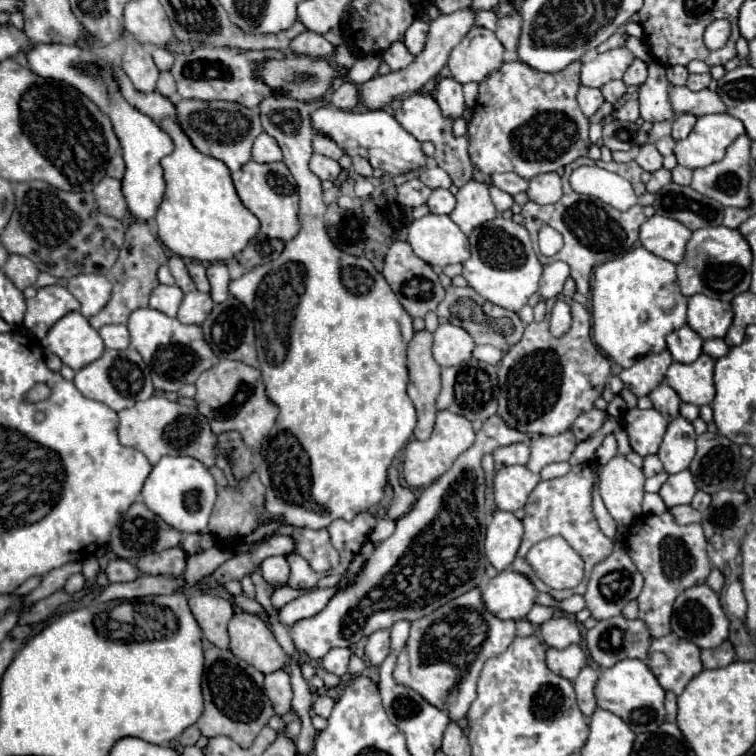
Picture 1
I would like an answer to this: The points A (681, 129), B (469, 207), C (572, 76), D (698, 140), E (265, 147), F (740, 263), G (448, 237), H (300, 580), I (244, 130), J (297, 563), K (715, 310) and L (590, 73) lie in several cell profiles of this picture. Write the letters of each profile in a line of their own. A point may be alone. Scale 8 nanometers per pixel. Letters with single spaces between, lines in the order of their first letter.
A
B
C
D
E
F
G
H J
I
K
L

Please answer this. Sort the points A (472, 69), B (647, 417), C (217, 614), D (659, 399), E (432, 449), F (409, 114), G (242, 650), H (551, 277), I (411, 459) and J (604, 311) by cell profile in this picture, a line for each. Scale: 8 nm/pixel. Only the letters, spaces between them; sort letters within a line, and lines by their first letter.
A
B
C
D
E I
F
G
H
J

